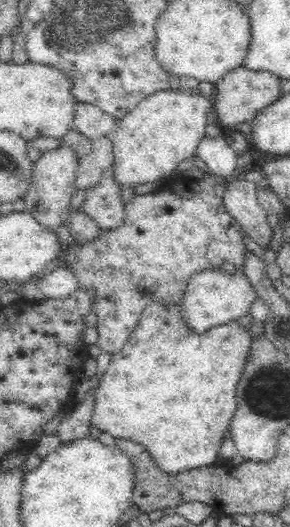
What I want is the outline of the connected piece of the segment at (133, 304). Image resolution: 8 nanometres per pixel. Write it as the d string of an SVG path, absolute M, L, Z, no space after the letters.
M207 171L203 178L178 175L165 181L161 188L143 195L134 194L124 206L124 221L113 229L101 229L99 238L89 244L69 244L64 247L58 263L69 264L77 275L77 286L95 287L96 304L91 313L97 316L98 338L95 343L109 354L121 350L135 330L145 307L157 300L179 303L192 274L205 269L217 269L223 262L230 262L239 269L248 252L241 237L243 227L224 207L224 191L228 180Z

